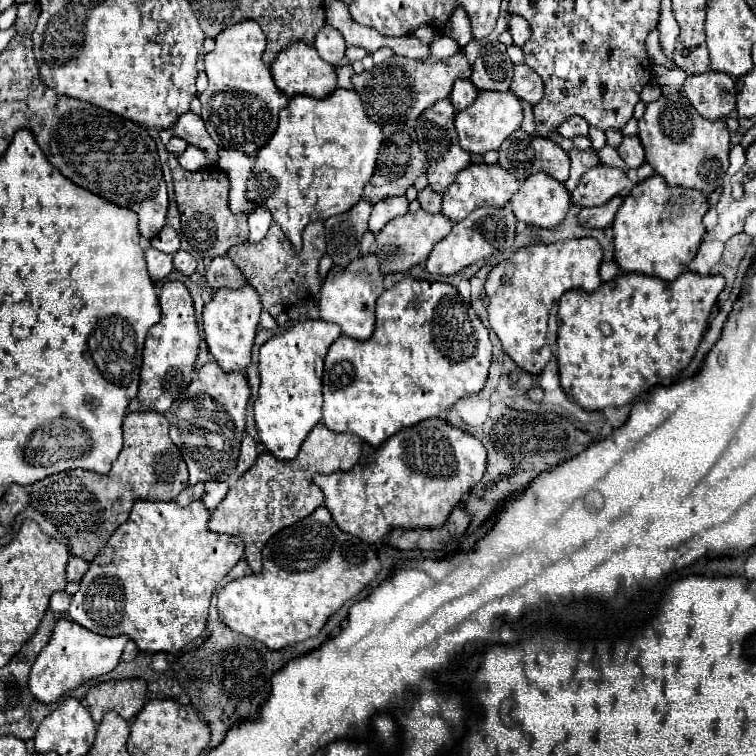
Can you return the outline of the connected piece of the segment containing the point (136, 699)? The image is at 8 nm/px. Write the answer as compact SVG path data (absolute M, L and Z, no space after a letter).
M144 679L106 681L88 691L86 707L96 723L100 723L108 711L116 711L126 721L130 721L146 705L147 695L148 689Z

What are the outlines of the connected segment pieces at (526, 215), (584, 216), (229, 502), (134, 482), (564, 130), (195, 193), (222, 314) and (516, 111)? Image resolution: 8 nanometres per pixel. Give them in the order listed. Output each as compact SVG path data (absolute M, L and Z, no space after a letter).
M534 173L510 199L510 205L518 221L554 229L568 215L570 193L548 173Z
M616 195L614 199L610 199L608 203L600 205L600 207L592 207L592 209L582 209L578 219L582 225L588 225L588 227L594 227L594 229L604 229L604 227L610 227L614 217L616 217L616 211L618 207L622 205L624 197L622 195Z
M318 423L310 435L306 437L306 441L300 447L300 453L292 459L292 461L280 461L276 457L272 457L272 453L262 453L256 463L252 465L250 471L246 471L242 477L238 477L238 481L230 487L228 495L224 497L224 501L216 507L216 511L212 513L208 527L214 533L226 533L226 535L236 535L246 543L246 559L248 565L254 573L258 573L262 569L262 547L266 545L266 541L278 533L284 527L290 527L292 523L308 517L314 509L324 505L324 495L318 491L318 487L312 483L312 475L314 473L336 473L336 471L348 471L352 469L362 453L362 439L358 435L350 435L350 433L334 433L330 431L324 423Z
M128 413L124 419L124 447L108 475L74 469L50 475L30 487L32 507L68 539L70 553L92 561L110 535L128 519L138 499L174 501L188 487L188 469L168 435L168 419L159 413Z
M574 115L574 117L568 117L560 127L558 127L558 133L562 135L562 137L576 137L576 135L588 135L588 123L582 119L582 117L578 117L578 115Z
M170 155L170 169L174 177L174 193L176 193L176 203L182 219L182 233L192 245L192 249L200 251L204 257L220 257L226 255L230 247L242 245L248 239L248 223L244 215L234 215L228 209L228 191L230 191L230 181L228 175L214 167L208 165L198 171L184 171L176 163L176 155Z
M250 285L244 289L218 289L214 299L204 305L202 325L206 333L206 343L210 353L226 373L244 371L250 365L250 351L260 323L260 311L260 297Z
M510 91L506 93L480 93L478 99L464 111L456 115L456 131L460 147L468 153L480 153L500 149L504 139L520 129L522 123L522 101L516 99Z

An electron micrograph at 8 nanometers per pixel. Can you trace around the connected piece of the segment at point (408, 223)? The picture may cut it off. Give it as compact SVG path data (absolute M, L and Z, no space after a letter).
M420 209L416 213L406 213L398 219L392 219L378 235L376 235L376 255L382 261L382 273L404 273L408 271L412 265L424 263L432 251L432 247L444 239L450 231L452 231L452 221L438 213L438 215L430 215L428 211Z

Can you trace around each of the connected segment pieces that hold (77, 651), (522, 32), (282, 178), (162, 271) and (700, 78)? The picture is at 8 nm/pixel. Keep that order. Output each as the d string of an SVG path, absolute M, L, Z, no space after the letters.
M62 617L56 623L50 643L42 649L36 663L32 665L30 683L28 683L32 695L42 703L54 703L66 691L78 689L84 681L114 671L116 665L120 663L120 655L126 641L128 641L126 635L118 635L118 637L96 635L90 633L88 629L82 629L80 625L74 625L68 617Z
M510 15L510 27L508 29L512 33L514 45L518 45L518 47L522 47L530 39L530 27L528 27L528 23L522 17L518 17L518 15Z
M336 89L324 99L296 95L290 99L290 105L282 109L274 137L256 153L256 163L246 183L246 199L252 205L266 207L292 245L302 249L302 231L308 223L326 221L332 215L346 213L362 199L362 189L372 177L382 141L382 129L366 117L366 111L354 91Z
M148 247L146 249L146 263L148 263L148 273L152 277L152 281L160 281L166 279L172 273L172 255L160 253L158 249Z
M708 71L690 75L682 89L694 109L708 121L726 119L736 109L736 85L726 73Z

